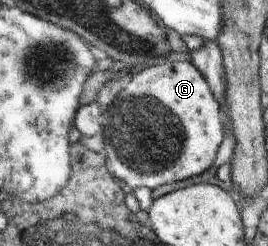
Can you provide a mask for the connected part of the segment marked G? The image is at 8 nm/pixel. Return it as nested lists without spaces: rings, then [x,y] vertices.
[[[175,57],[167,59],[167,61],[157,66],[142,67],[140,72],[131,75],[125,87],[114,97],[114,100],[103,111],[105,130],[101,137],[104,143],[103,152],[106,155],[106,164],[109,173],[128,190],[132,191],[138,187],[148,187],[150,190],[157,189],[159,185],[171,185],[171,183],[179,183],[179,181],[187,181],[195,175],[200,175],[214,164],[217,150],[224,138],[224,125],[221,118],[221,109],[219,102],[213,95],[207,80],[203,74],[191,63],[189,58]]]

